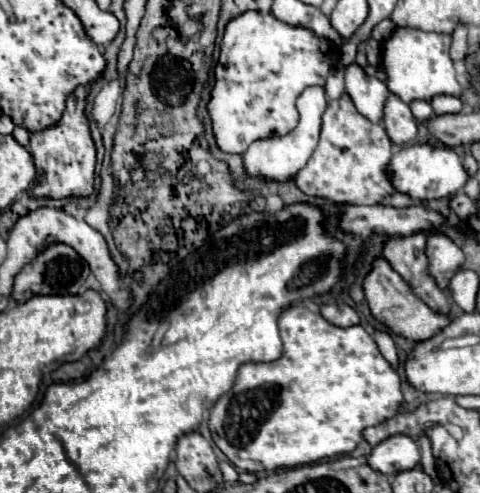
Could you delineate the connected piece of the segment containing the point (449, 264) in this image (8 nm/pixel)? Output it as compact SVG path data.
M430 232L426 240L426 256L428 256L428 272L436 280L436 284L446 290L450 278L464 264L464 252L442 232Z

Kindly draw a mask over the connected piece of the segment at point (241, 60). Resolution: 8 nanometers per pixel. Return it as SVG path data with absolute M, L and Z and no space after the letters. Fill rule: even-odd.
M250 10L250 12L244 12L240 16L236 16L234 20L230 20L226 24L226 32L224 32L224 38L222 38L222 44L220 44L220 58L218 58L218 64L214 68L214 88L210 92L210 102L206 106L208 110L208 116L212 120L212 132L214 132L214 138L216 138L216 144L222 152L228 152L228 154L244 154L246 148L254 142L254 140L266 140L266 136L284 136L286 132L290 132L296 124L298 124L298 112L296 112L296 98L310 86L324 86L326 84L326 76L330 74L330 68L334 68L334 64L338 62L338 54L336 50L330 49L330 42L328 40L322 40L320 36L316 36L314 30L310 28L302 28L302 26L290 26L282 20L278 20L274 14L260 14L258 10Z

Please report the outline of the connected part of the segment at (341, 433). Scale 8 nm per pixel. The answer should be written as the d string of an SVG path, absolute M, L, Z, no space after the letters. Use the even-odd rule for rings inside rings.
M288 306L284 308L284 312L278 318L278 328L280 328L280 338L284 344L284 352L278 360L272 362L246 362L238 368L234 386L218 398L218 402L210 408L210 432L212 432L212 440L216 442L216 446L226 454L226 458L240 470L246 472L260 472L260 470L278 470L278 468L294 468L294 466L304 466L304 464L312 464L312 462L320 462L324 458L332 458L332 456L340 456L340 454L350 454L358 442L362 440L362 430L380 424L382 420L392 418L398 410L400 410L400 402L402 402L402 392L400 392L400 378L394 372L394 368L390 366L390 362L380 354L376 342L372 340L372 336L362 328L362 326L348 326L348 328L340 328L334 326L330 322L326 322L320 314L310 312L302 306Z

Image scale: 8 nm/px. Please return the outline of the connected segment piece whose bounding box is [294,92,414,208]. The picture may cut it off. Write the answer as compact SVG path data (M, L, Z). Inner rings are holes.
M344 92L338 100L330 100L322 116L322 132L314 154L308 164L296 174L296 186L308 194L326 198L336 204L372 204L372 206L394 206L410 208L412 198L398 192L392 186L388 164L392 160L392 142L386 136L384 126L372 124L360 112Z

